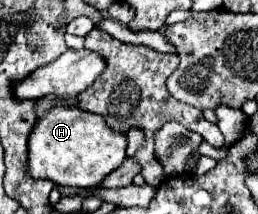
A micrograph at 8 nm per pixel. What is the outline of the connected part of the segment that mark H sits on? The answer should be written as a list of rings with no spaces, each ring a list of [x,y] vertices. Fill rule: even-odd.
[[[54,107],[44,117],[38,119],[34,125],[30,139],[28,139],[28,173],[34,179],[50,179],[56,185],[68,185],[68,187],[96,187],[100,181],[112,173],[120,163],[126,159],[126,147],[128,139],[126,135],[120,135],[120,131],[112,131],[108,123],[104,123],[102,115],[82,111],[80,107]]]

